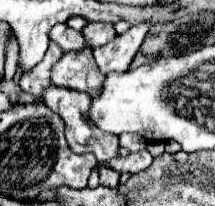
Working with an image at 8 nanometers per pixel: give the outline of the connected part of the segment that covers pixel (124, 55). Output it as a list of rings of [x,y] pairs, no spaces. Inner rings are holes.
[[[151,23],[133,25],[127,33],[117,35],[111,43],[93,49],[97,67],[101,69],[101,73],[107,75],[107,73],[113,73],[113,71],[119,71],[119,73],[127,71],[129,63],[133,61],[135,53],[139,51],[149,27],[151,27]]]

